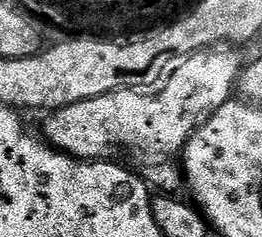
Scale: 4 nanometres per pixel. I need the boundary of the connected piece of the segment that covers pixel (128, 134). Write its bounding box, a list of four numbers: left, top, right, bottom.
[41,45,245,161]

